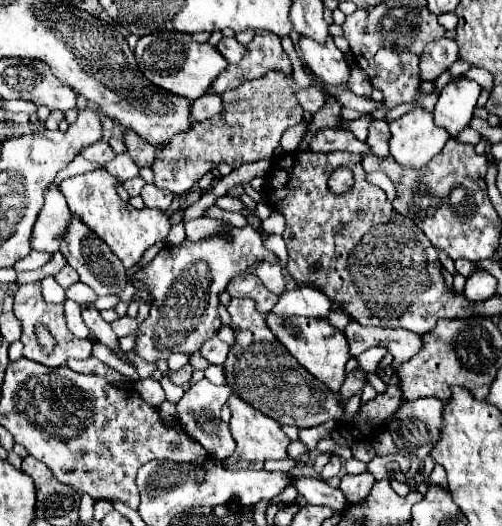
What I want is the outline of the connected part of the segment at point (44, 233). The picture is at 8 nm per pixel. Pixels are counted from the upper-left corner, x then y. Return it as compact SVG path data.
M50 186L46 192L44 206L38 214L38 220L36 220L32 236L30 236L32 250L54 254L60 246L60 234L64 230L64 224L68 224L70 216L72 214L66 206L62 192L58 188Z

